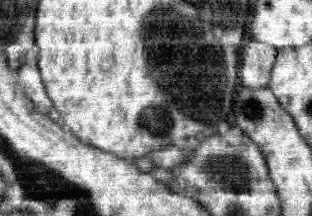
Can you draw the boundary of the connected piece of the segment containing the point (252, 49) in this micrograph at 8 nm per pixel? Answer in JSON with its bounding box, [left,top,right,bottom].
[239,41,280,89]

